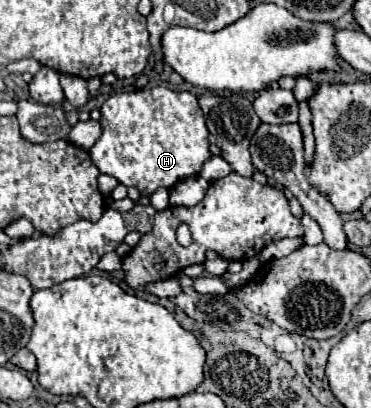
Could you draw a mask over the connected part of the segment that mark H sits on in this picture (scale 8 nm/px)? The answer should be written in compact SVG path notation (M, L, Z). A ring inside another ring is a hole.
M166 86L142 88L134 92L112 94L100 108L102 136L90 148L90 158L102 174L118 178L124 186L134 186L142 194L154 194L158 188L170 190L176 182L194 176L202 170L202 164L210 158L206 118L200 110L198 98L190 92L176 92Z

